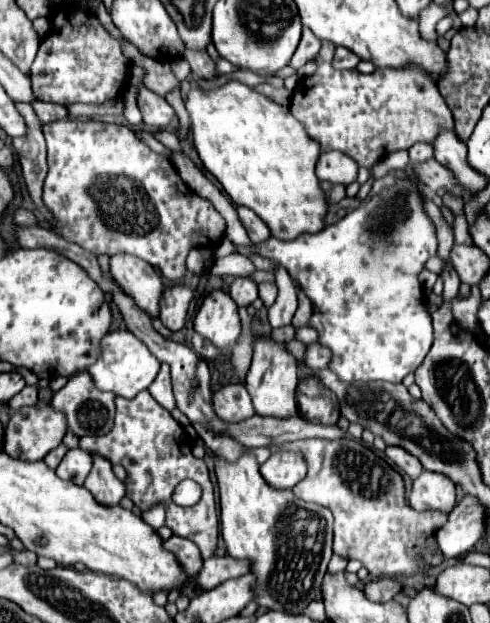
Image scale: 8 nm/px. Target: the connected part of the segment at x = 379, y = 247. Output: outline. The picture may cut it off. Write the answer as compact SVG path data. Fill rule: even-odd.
M396 179L394 187L382 189L380 195L372 197L370 201L362 201L362 205L356 211L350 211L344 219L340 219L334 225L328 225L320 233L302 233L300 237L296 237L292 241L278 241L274 237L270 237L264 243L250 245L250 247L248 245L236 245L234 253L246 255L246 257L260 255L260 257L266 257L266 259L272 259L272 261L280 263L290 273L290 277L306 291L306 295L312 301L312 311L314 311L312 319L310 319L310 327L314 327L320 333L320 345L330 347L330 351L332 351L330 369L334 373L338 373L338 377L342 381L390 381L390 383L400 383L408 373L414 373L420 367L422 359L426 357L426 353L432 347L432 319L430 319L430 313L428 313L428 307L426 307L426 297L422 293L422 285L418 281L418 273L424 269L424 263L428 261L428 257L436 255L436 247L438 247L436 231L434 231L432 219L424 211L424 205L422 205L422 199L420 199L420 187L416 183Z

